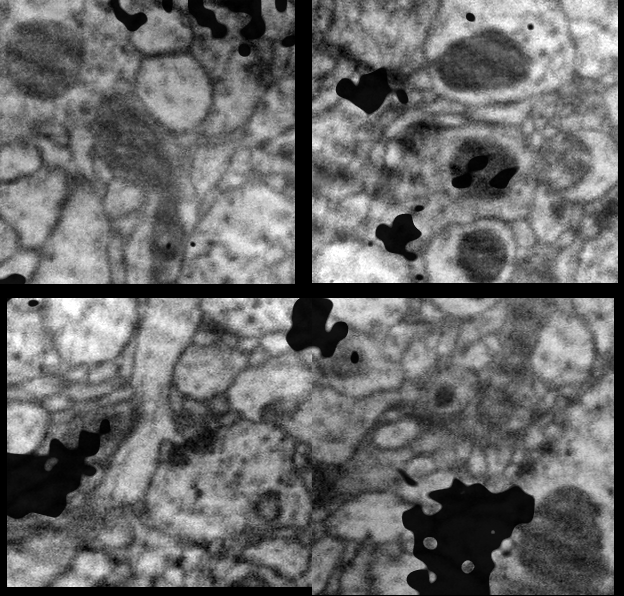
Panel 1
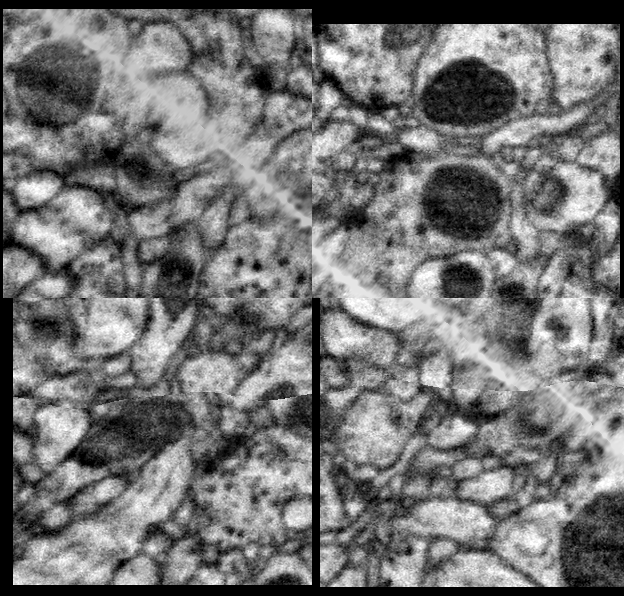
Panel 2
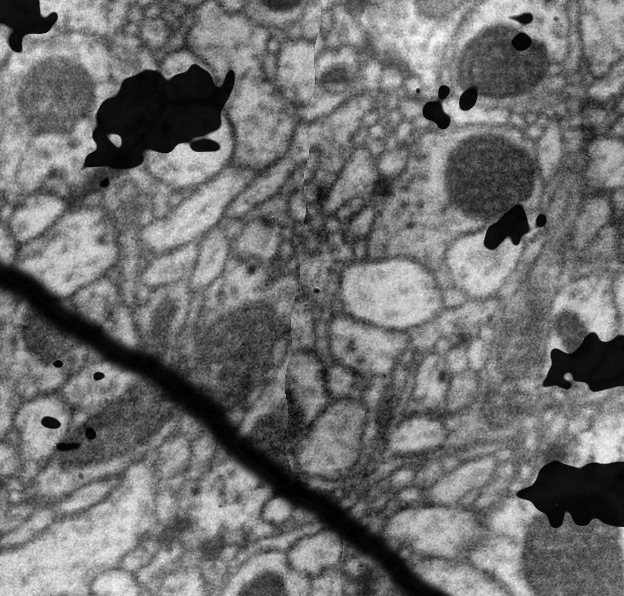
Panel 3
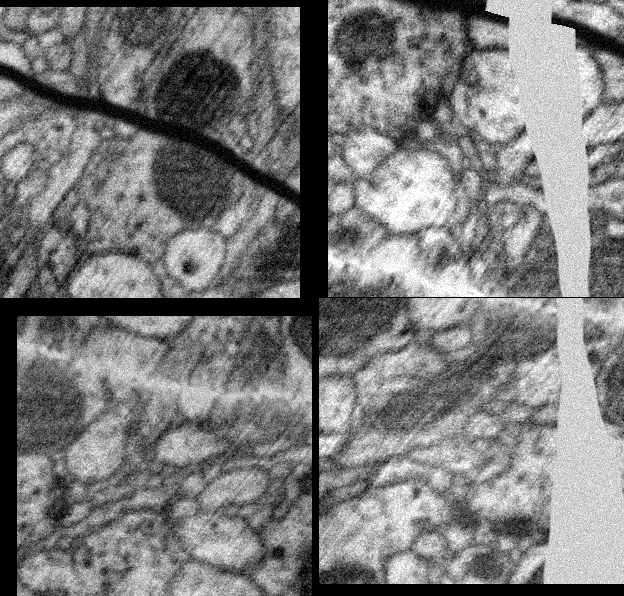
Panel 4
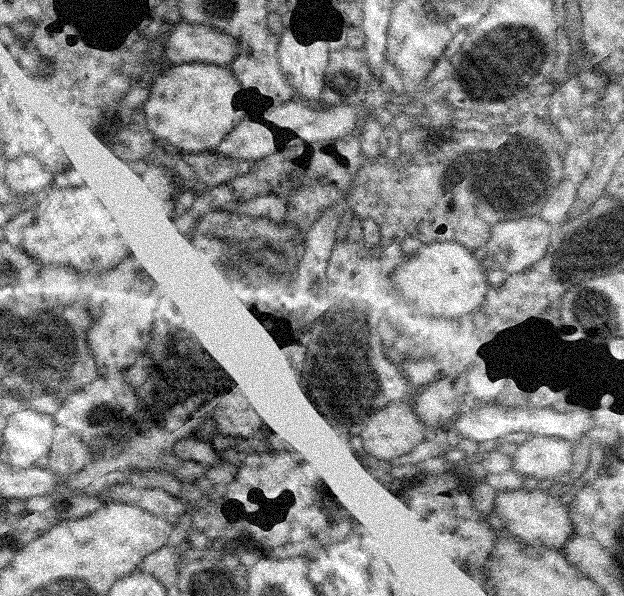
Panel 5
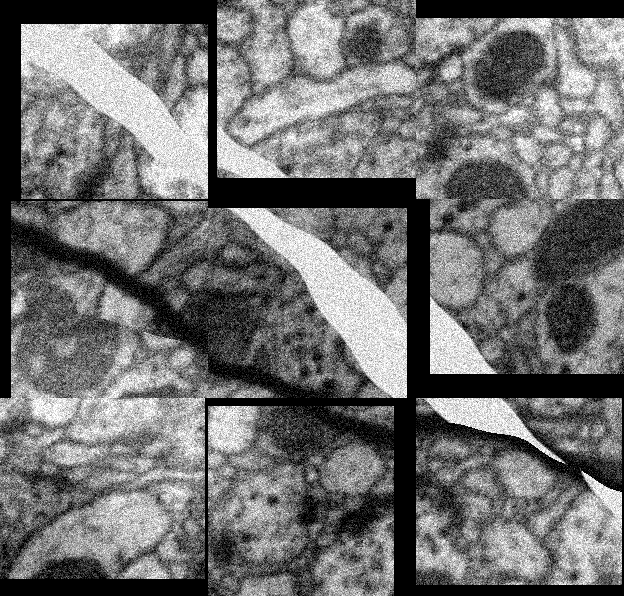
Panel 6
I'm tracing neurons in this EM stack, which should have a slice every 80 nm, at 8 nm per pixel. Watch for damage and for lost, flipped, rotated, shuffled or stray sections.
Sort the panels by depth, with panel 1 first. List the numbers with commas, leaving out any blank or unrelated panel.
1, 2, 3, 4, 5, 6

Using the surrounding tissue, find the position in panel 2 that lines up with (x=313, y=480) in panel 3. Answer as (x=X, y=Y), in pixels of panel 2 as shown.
(x=365, y=469)

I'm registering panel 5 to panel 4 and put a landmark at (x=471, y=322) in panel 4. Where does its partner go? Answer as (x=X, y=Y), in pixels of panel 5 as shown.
(x=136, y=369)

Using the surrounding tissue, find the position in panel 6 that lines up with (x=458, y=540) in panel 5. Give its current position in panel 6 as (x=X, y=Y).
(x=426, y=560)

